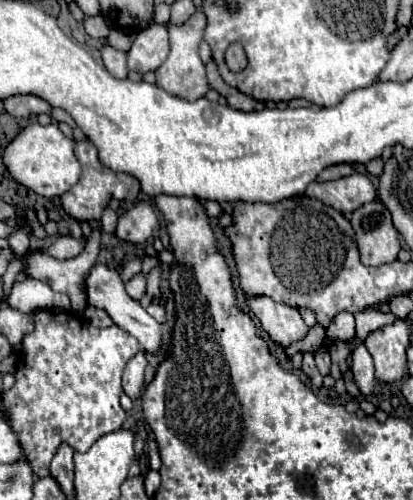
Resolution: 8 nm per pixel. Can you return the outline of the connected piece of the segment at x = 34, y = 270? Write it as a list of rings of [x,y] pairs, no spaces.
[[[91,221],[91,235],[89,235],[89,241],[83,249],[81,255],[77,255],[77,259],[53,259],[49,257],[47,253],[41,253],[41,251],[35,251],[35,253],[27,253],[27,255],[21,255],[19,259],[25,261],[25,275],[27,277],[33,277],[33,279],[39,279],[43,283],[47,283],[53,291],[59,291],[59,293],[67,293],[71,297],[71,311],[75,315],[81,315],[87,307],[87,301],[85,301],[85,293],[83,293],[83,281],[89,273],[89,269],[95,265],[95,259],[97,259],[97,253],[99,253],[99,247],[101,247],[101,225],[99,221]]]

